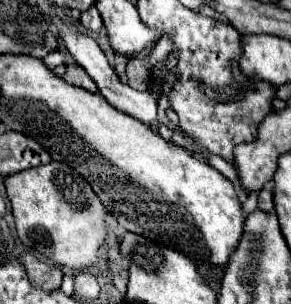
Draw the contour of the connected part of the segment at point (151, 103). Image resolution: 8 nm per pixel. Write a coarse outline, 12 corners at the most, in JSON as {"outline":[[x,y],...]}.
{"outline":[[59,18],[69,54],[111,106],[153,126],[157,98],[121,84],[91,36]]}

